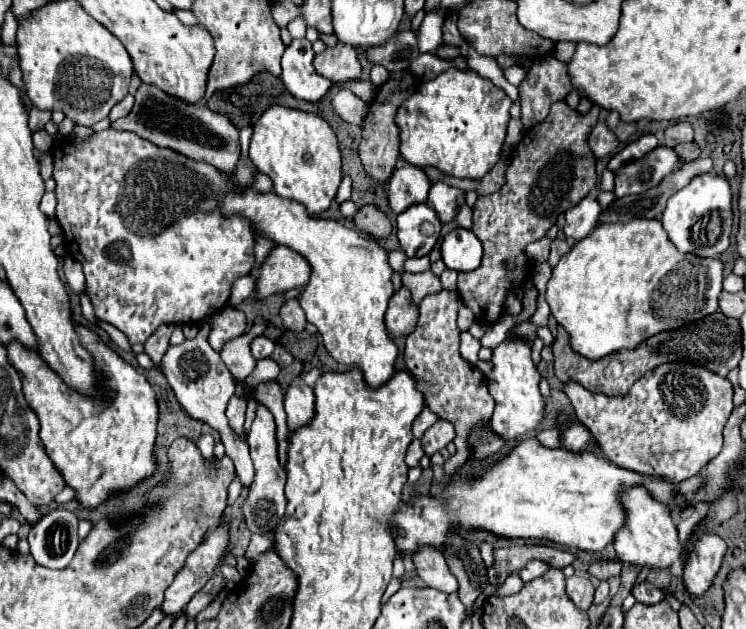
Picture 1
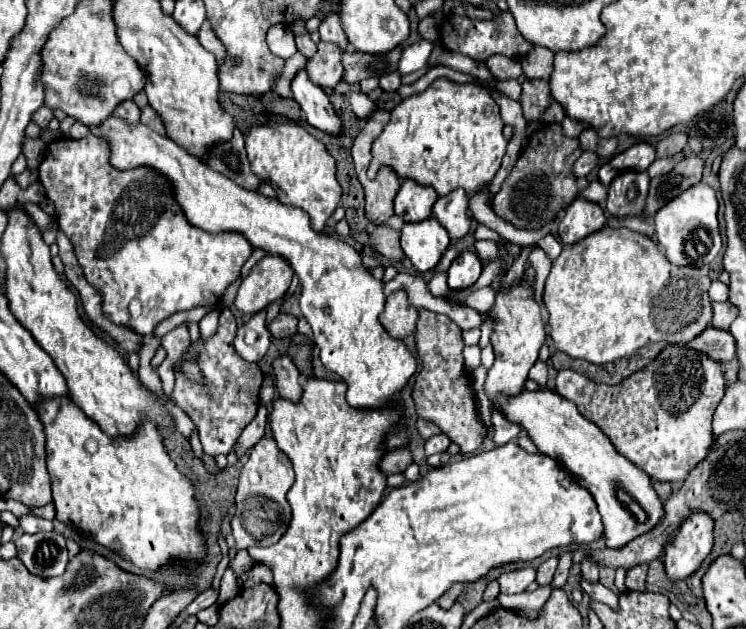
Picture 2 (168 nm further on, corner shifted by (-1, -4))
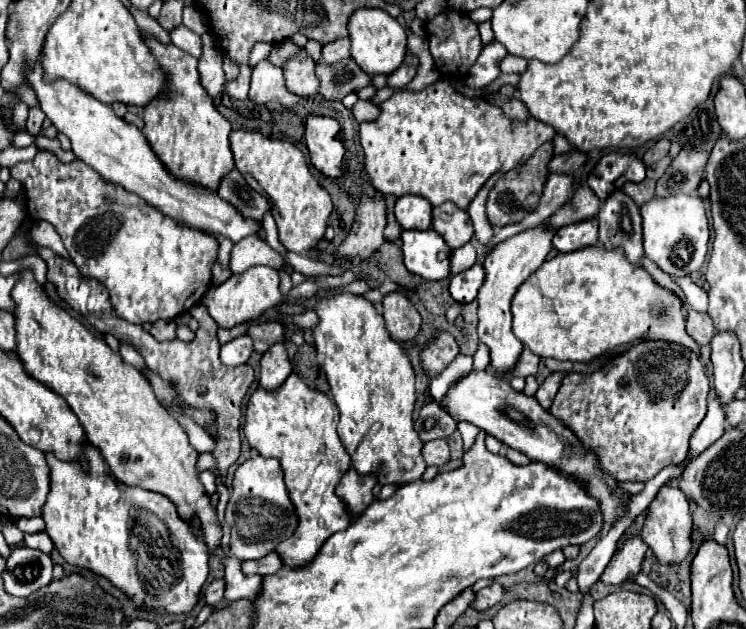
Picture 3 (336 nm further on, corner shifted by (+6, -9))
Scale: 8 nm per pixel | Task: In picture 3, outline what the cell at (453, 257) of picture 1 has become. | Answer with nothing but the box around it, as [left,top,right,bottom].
[450,265,484,303]

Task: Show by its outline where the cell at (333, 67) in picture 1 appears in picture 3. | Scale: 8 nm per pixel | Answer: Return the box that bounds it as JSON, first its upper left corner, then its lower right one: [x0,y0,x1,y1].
[282,51,320,97]

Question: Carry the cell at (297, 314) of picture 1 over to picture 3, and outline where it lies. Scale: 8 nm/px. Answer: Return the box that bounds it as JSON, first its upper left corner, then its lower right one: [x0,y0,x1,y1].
[248,323,284,353]

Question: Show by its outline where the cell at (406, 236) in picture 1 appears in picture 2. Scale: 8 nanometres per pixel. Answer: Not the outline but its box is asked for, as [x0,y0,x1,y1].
[401,220,449,272]

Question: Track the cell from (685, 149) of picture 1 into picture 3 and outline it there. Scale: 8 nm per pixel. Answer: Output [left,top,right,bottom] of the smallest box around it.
[624,179,654,205]

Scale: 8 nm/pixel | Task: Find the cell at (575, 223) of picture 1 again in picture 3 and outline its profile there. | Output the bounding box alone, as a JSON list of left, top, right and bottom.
[552,219,598,253]

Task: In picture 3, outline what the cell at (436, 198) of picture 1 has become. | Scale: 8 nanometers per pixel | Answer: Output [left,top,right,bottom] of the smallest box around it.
[432,201,474,249]

